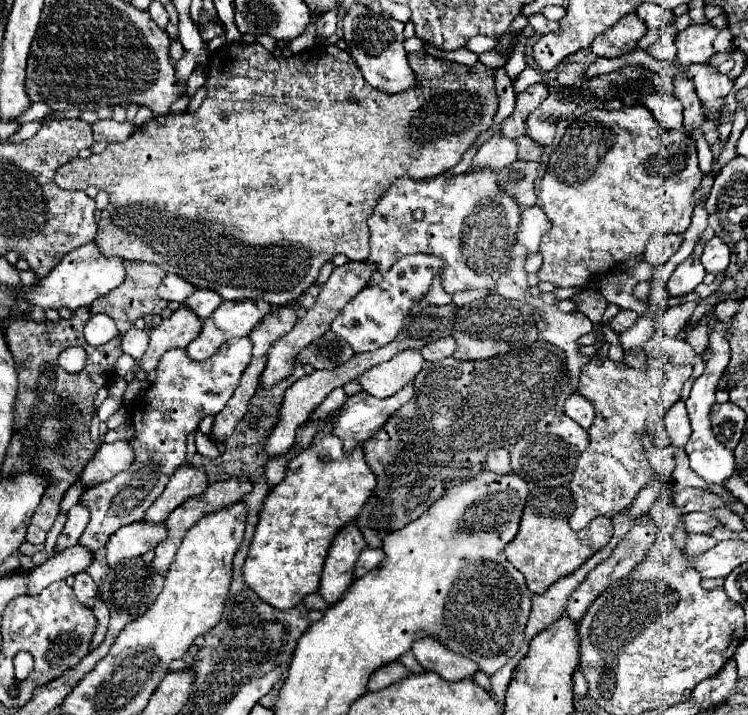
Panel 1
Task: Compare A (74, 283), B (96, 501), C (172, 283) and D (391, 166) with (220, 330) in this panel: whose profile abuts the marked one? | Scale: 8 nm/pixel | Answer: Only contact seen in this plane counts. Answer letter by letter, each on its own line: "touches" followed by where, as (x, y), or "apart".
A: apart
B: touches (213, 354)
C: apart
D: touches (250, 300)

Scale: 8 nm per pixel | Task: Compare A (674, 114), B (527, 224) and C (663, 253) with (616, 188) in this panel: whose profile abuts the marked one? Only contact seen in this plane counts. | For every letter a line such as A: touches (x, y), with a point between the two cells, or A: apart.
A: touches (658, 121)
B: touches (550, 227)
C: touches (659, 235)

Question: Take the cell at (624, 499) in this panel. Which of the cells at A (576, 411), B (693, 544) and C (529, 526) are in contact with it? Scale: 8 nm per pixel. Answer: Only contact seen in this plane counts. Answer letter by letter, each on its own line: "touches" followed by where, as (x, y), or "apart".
A: touches (592, 404)
B: apart
C: touches (587, 524)

